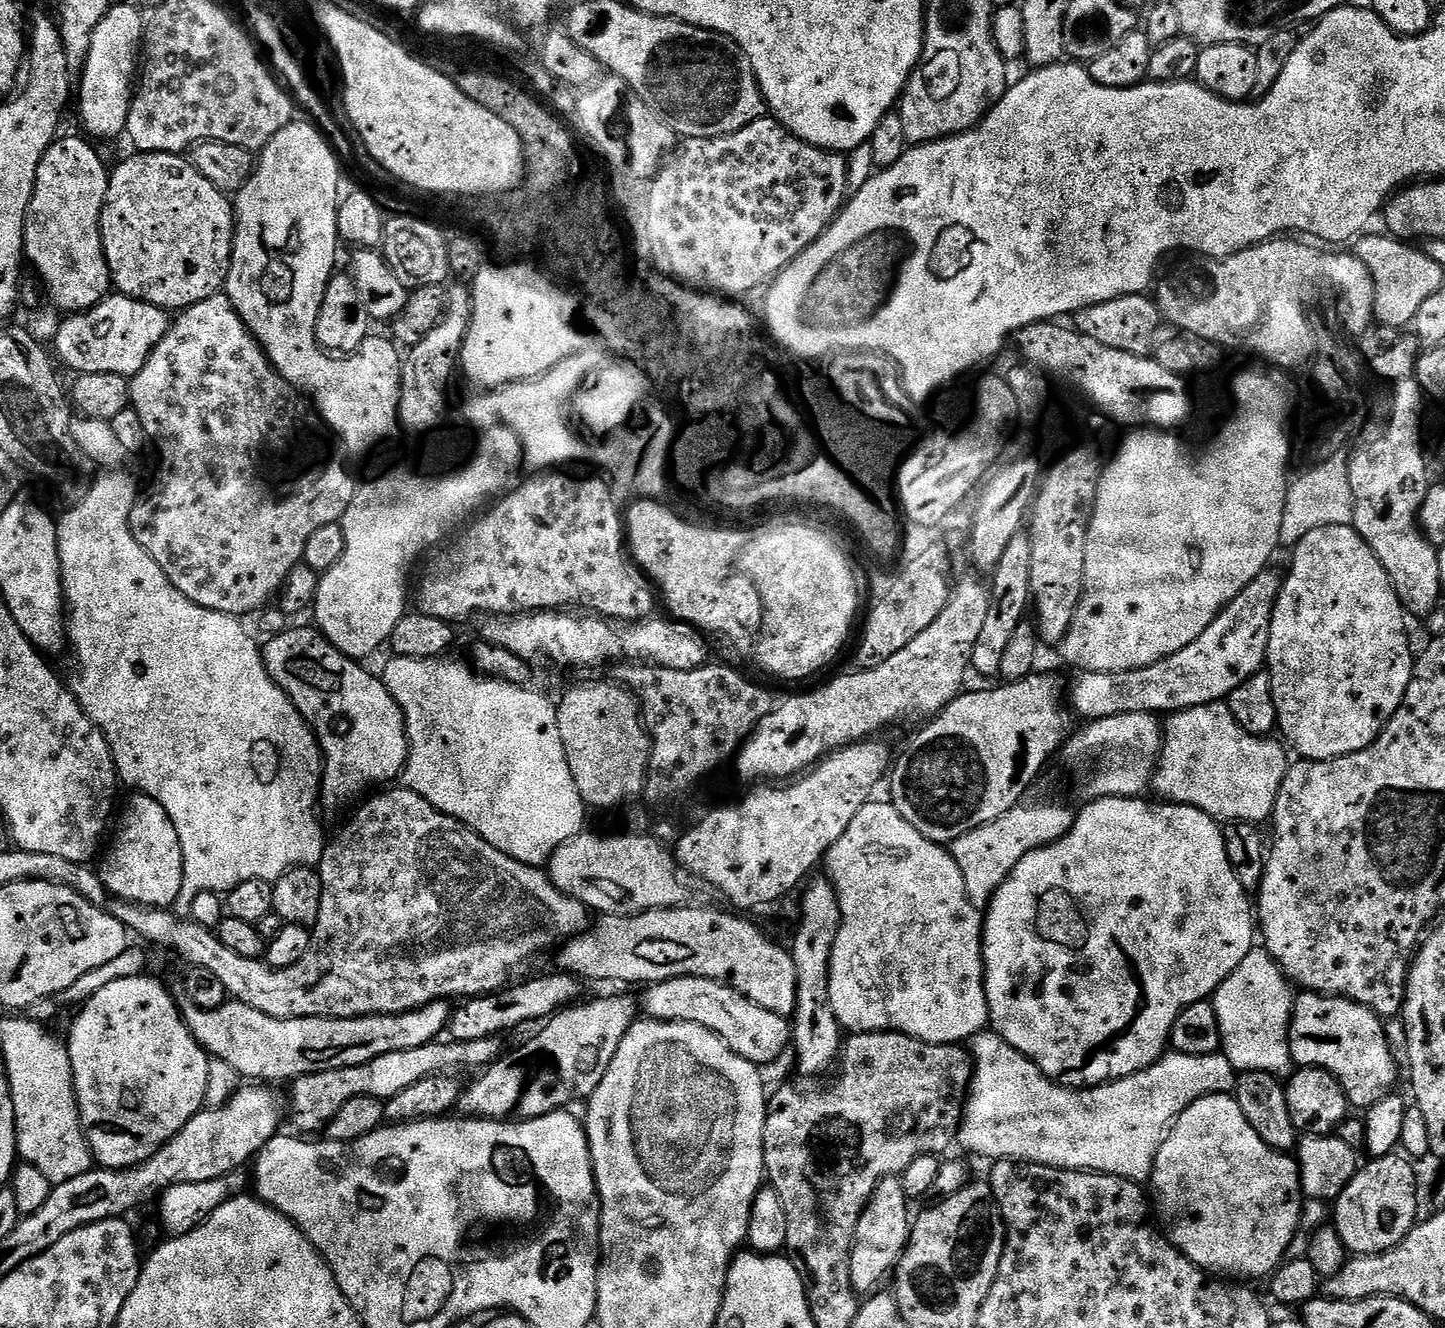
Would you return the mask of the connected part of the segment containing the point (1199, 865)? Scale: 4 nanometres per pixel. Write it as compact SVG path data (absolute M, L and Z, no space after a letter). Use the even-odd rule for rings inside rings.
M1101 796L1089 799L1089 804L1081 812L1077 811L1075 813L1072 828L1063 838L1056 840L1053 844L1047 844L1045 848L1028 852L1026 858L1022 858L1022 862L1018 862L1018 866L1014 866L1014 870L1006 878L1006 882L1002 882L1002 886L993 894L992 901L987 906L986 915L983 917L984 989L986 990L986 998L988 999L988 1015L991 1027L1002 1039L1010 1042L1016 1050L1026 1054L1052 1080L1055 1080L1058 1084L1063 1084L1066 1088L1075 1088L1077 1090L1082 1088L1097 1088L1100 1084L1110 1084L1114 1080L1133 1076L1142 1070L1146 1070L1152 1064L1157 1064L1160 1061L1160 1057L1165 1055L1166 1049L1169 1047L1172 1027L1178 1018L1178 1014L1182 1014L1182 1010L1186 1010L1186 1006L1194 1006L1194 1002L1202 1002L1215 996L1218 988L1226 982L1226 978L1230 978L1230 974L1234 974L1234 970L1238 970L1238 966L1242 963L1242 958L1246 958L1246 954L1252 952L1258 940L1258 920L1254 915L1253 901L1252 904L1248 901L1251 900L1249 892L1242 888L1242 884L1235 876L1235 870L1232 867L1230 858L1227 857L1226 842L1224 841L1224 834L1218 821L1210 818L1210 814L1206 814L1194 806L1171 802L1155 802L1156 804L1151 804L1150 801L1144 799L1148 798Z

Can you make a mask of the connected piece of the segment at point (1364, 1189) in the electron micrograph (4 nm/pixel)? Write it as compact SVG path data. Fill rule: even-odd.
M1393 1154L1378 1156L1367 1162L1369 1164L1357 1171L1356 1177L1334 1201L1336 1233L1349 1253L1357 1256L1378 1254L1401 1244L1408 1231L1416 1227L1416 1211L1420 1208L1420 1200L1416 1197L1416 1172L1412 1169L1411 1159Z

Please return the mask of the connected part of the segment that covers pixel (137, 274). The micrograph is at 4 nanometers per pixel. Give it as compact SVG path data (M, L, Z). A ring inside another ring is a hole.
M142 152L132 154L129 160L121 162L117 168L111 169L108 178L108 189L104 199L104 209L100 215L100 233L102 234L102 246L106 254L108 269L112 275L112 283L115 291L122 296L133 296L135 300L141 300L147 304L153 304L165 310L183 310L202 302L206 298L217 295L228 283L228 271L232 265L232 243L236 233L236 213L231 199L210 178L202 178L198 170L192 165L191 159L175 152Z

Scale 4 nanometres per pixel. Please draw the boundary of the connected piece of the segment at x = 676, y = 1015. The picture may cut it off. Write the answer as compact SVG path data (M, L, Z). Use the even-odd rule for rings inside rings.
M683 976L664 980L647 989L647 1015L653 1020L689 1020L698 1026L706 1026L725 1040L739 1056L751 1064L765 1066L772 1064L793 1043L792 1026L785 1017L764 1010L736 988L717 980L697 976Z

